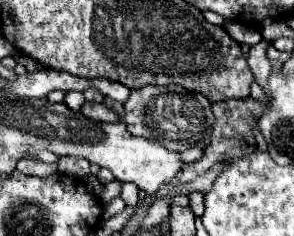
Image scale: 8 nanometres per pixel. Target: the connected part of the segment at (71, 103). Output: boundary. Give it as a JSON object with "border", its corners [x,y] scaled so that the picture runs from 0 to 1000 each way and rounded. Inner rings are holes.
{"border":[[[224,390],[224,415],[218,415],[218,441],[252,466],[252,475],[272,475],[272,449],[293,432],[286,398],[279,390]]]}

